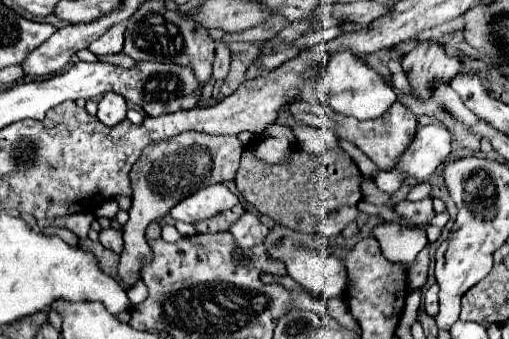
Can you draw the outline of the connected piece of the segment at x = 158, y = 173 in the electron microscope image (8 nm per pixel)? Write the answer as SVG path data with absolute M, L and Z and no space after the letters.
M197 131L179 133L171 139L151 143L143 149L141 157L135 161L131 169L133 205L129 209L129 221L123 227L124 247L121 253L121 263L119 263L119 277L123 281L133 285L141 277L139 267L150 260L144 259L149 251L145 227L153 219L163 219L175 203L191 195L195 189L205 187L209 183L231 181L235 177L235 171L239 169L241 151L243 151L243 143L237 137L207 135L207 133L197 133Z

